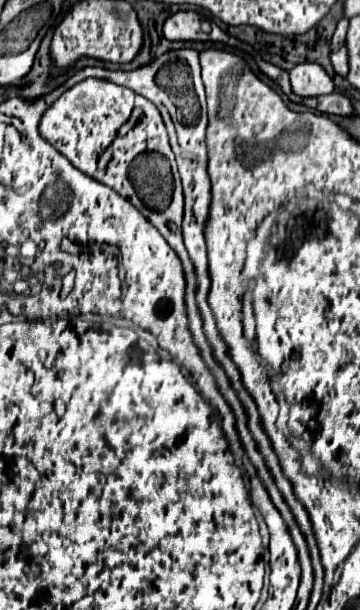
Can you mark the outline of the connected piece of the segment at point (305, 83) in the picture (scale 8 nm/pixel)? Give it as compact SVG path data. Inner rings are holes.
M299 63L291 71L291 87L297 95L323 95L333 91L333 79L319 63Z

